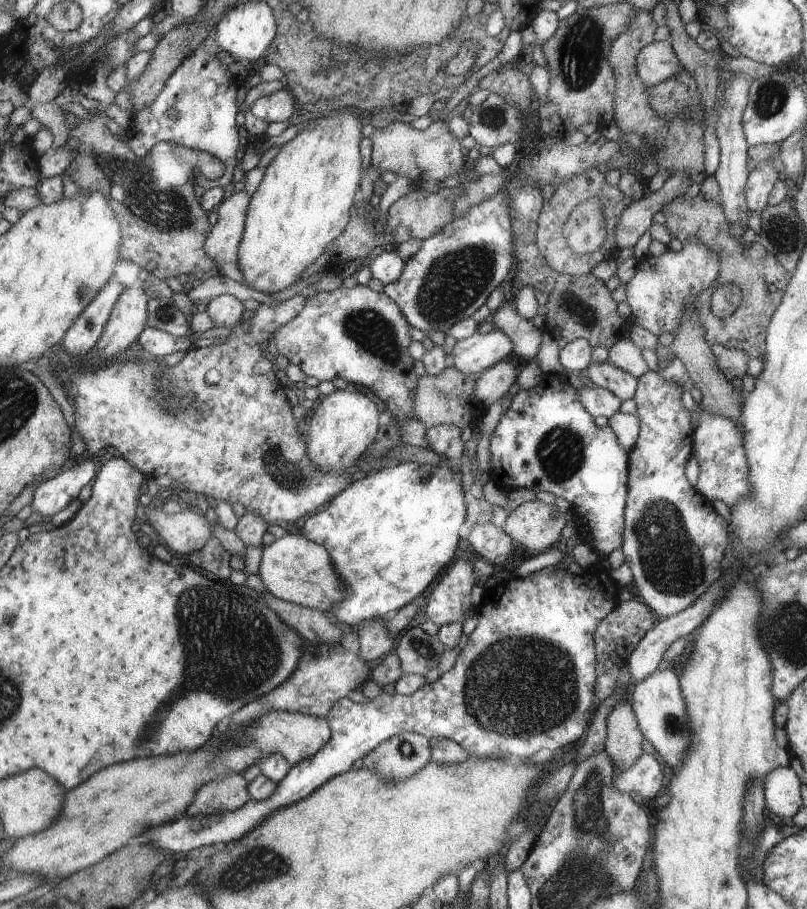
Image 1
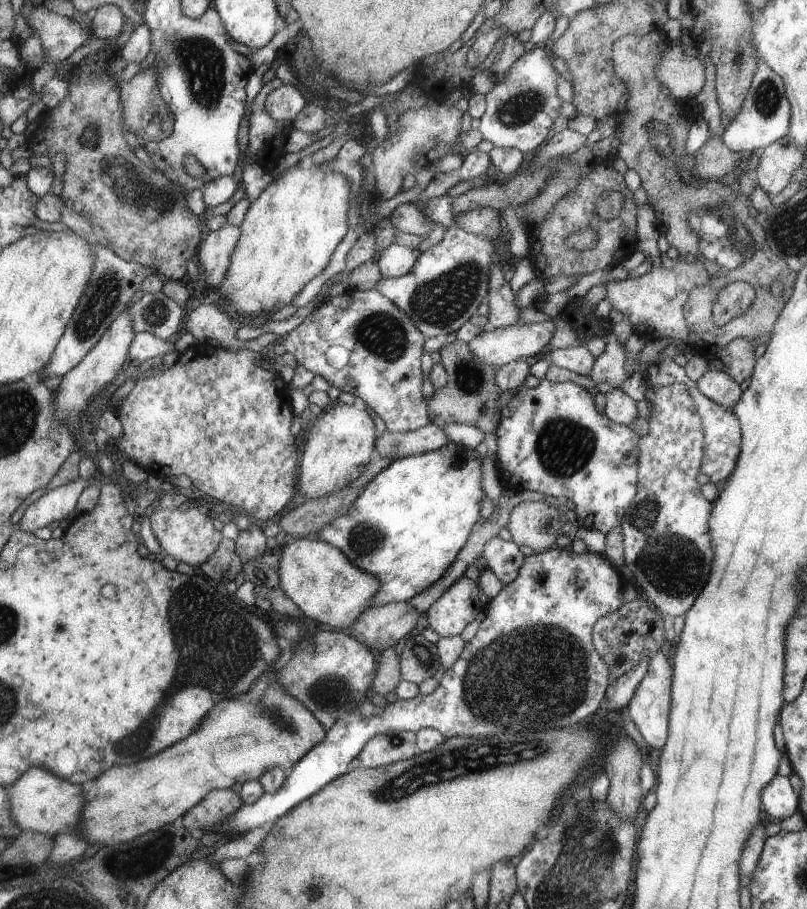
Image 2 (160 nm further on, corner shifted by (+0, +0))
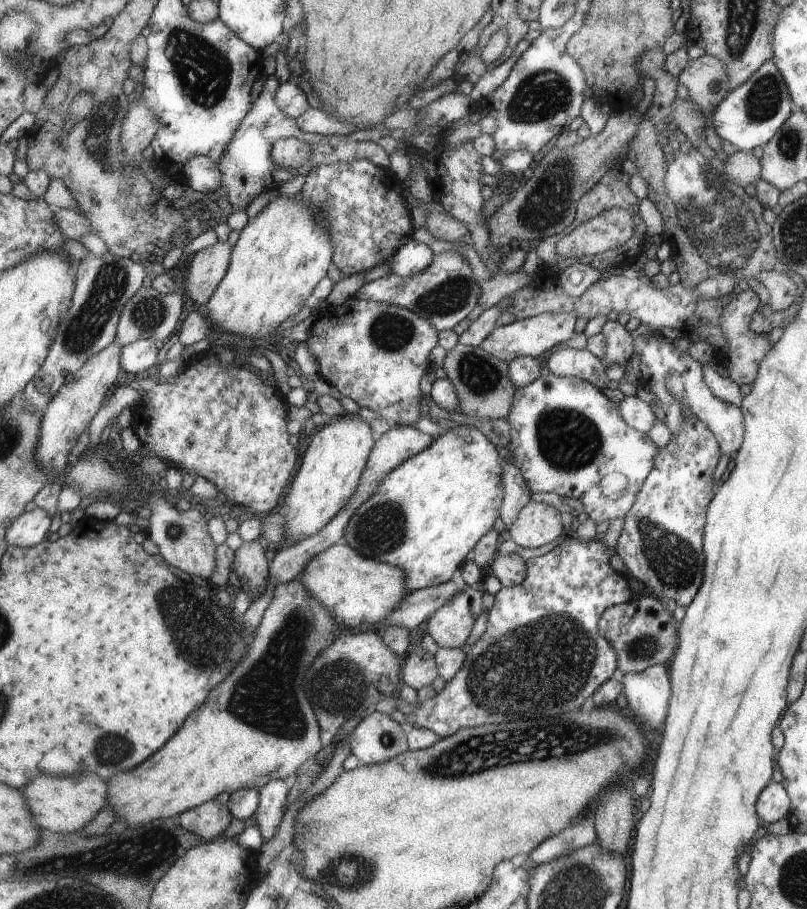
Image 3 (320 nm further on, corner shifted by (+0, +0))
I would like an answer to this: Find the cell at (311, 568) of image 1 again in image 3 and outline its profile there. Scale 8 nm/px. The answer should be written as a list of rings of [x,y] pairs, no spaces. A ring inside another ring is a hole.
[[[348,544],[333,545],[316,554],[300,574],[300,584],[314,594],[344,630],[378,627],[380,622],[406,598],[406,574],[402,568],[364,558]]]

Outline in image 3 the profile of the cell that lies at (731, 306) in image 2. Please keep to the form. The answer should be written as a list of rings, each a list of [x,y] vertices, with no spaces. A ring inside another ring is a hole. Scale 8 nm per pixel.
[[[750,288],[737,290],[735,295],[730,303],[723,308],[718,320],[718,327],[722,330],[724,337],[728,339],[726,346],[728,348],[726,350],[728,376],[741,387],[743,384],[752,385],[756,381],[760,362],[764,361],[764,356],[772,350],[774,344],[770,342],[768,335],[757,334],[749,327],[752,316],[759,306],[758,296]]]

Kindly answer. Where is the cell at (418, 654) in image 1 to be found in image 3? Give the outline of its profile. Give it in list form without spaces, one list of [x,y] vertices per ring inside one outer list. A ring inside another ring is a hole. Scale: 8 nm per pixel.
[[[418,646],[411,653],[407,653],[402,666],[404,683],[416,691],[433,684],[439,676],[434,654],[428,652],[422,646]]]

